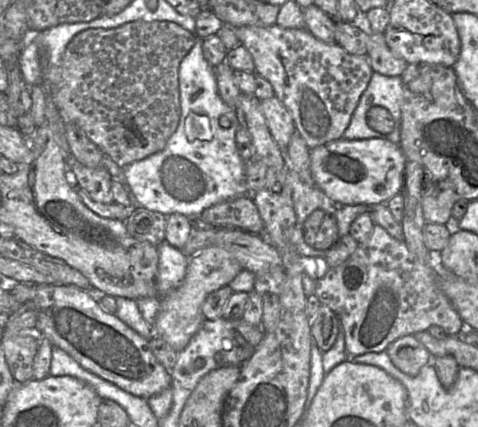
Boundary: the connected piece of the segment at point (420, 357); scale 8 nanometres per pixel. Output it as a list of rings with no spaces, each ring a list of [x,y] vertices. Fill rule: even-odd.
[[[406,335],[389,344],[385,350],[392,363],[403,373],[415,376],[433,357],[414,335]]]

